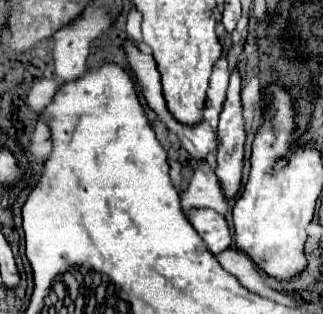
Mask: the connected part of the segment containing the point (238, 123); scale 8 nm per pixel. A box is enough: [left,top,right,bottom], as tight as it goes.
[217,70,245,200]

